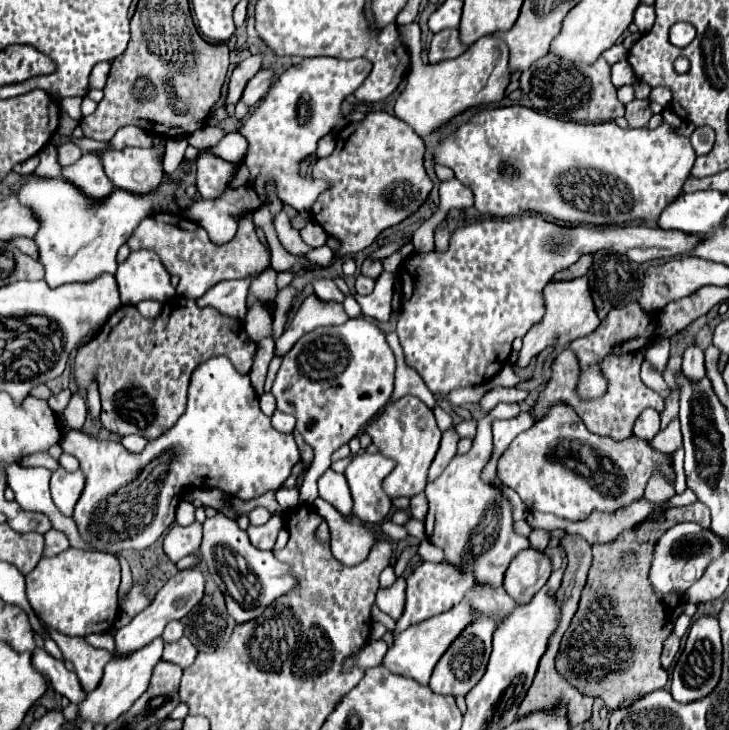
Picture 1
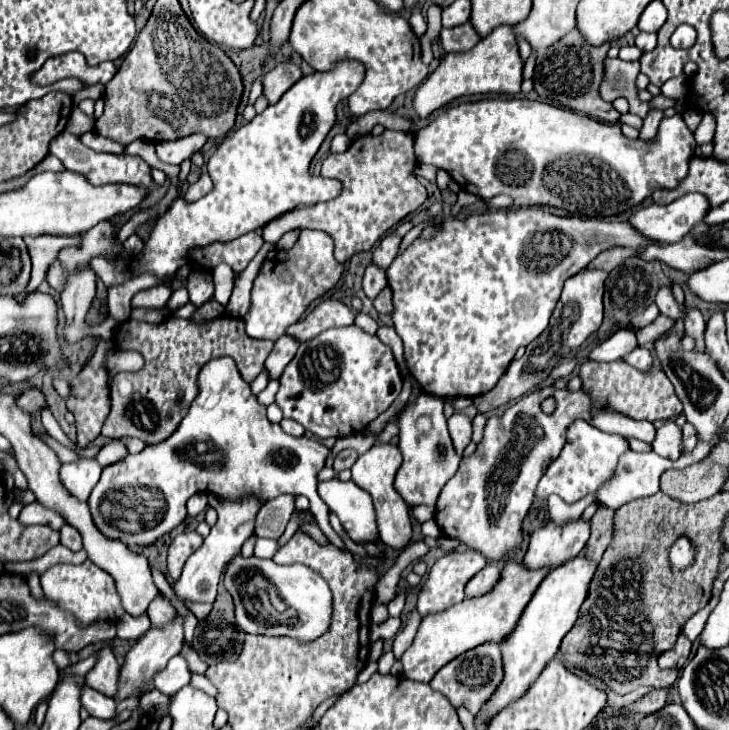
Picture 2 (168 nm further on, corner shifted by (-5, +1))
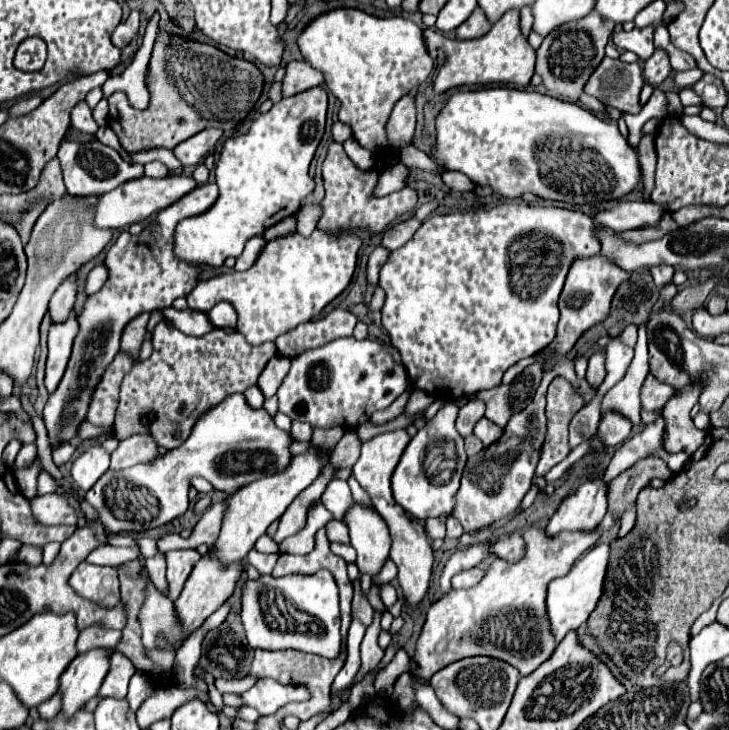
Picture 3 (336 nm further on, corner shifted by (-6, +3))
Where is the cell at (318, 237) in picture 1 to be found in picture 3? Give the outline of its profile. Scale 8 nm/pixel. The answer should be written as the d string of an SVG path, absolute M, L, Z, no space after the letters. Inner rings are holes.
M314 229L310 237L290 233L266 243L252 269L238 273L226 271L200 281L186 297L194 311L210 311L216 303L228 301L238 313L238 331L250 345L276 341L282 333L320 315L352 281L362 239L352 233L330 235Z

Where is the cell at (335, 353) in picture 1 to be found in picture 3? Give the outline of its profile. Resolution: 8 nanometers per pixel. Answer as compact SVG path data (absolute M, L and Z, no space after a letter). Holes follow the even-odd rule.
M344 337L324 347L310 349L302 353L300 357L292 359L292 367L288 375L284 377L276 397L280 403L280 413L288 415L294 421L306 421L314 429L316 427L330 429L334 425L340 425L342 429L358 429L362 423L370 419L374 411L388 407L396 397L400 397L408 385L410 381L408 381L406 369L400 363L396 363L392 355L380 343L370 341L370 339L356 341L354 337Z

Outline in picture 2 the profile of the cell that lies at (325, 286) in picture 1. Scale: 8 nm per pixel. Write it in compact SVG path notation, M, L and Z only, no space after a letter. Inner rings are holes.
M325 299L305 319L291 325L287 329L287 333L299 341L309 341L331 327L353 325L353 317L355 317L355 313L345 303L341 303L337 299Z

